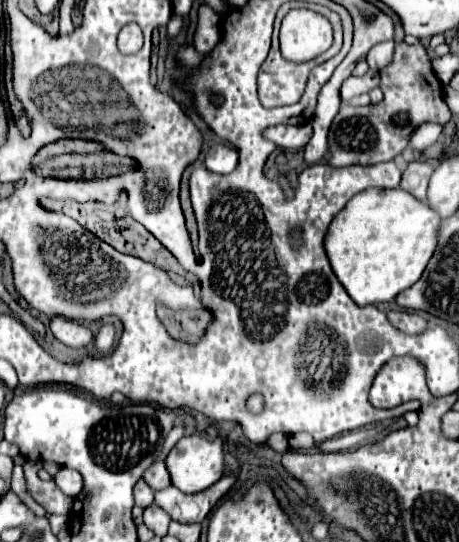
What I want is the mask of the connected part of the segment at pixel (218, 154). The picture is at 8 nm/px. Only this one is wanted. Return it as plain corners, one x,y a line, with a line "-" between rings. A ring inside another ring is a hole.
214,143
206,151
204,163
206,163
208,171
220,173
220,175
228,175
238,165
238,151
232,149
232,147
226,147
224,143

